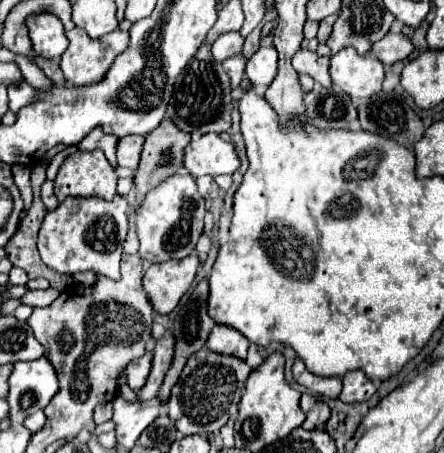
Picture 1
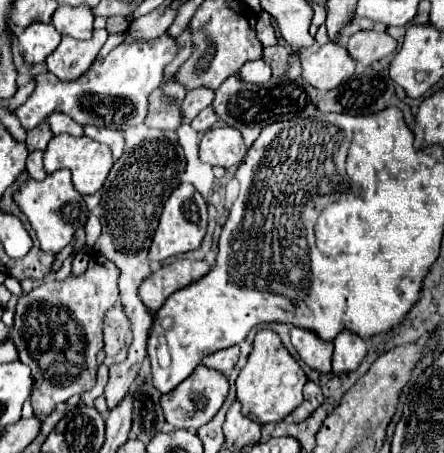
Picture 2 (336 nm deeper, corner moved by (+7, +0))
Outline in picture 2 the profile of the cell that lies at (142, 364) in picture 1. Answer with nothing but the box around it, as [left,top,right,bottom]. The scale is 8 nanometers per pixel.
[94,136,186,408]

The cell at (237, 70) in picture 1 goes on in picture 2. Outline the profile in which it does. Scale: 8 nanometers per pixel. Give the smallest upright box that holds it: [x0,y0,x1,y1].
[190,106,218,132]

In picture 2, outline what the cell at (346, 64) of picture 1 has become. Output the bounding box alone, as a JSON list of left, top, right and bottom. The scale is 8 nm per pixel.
[302,42,356,90]

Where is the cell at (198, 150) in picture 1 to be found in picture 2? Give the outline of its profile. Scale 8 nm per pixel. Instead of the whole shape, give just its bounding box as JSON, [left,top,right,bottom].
[198,128,246,168]

